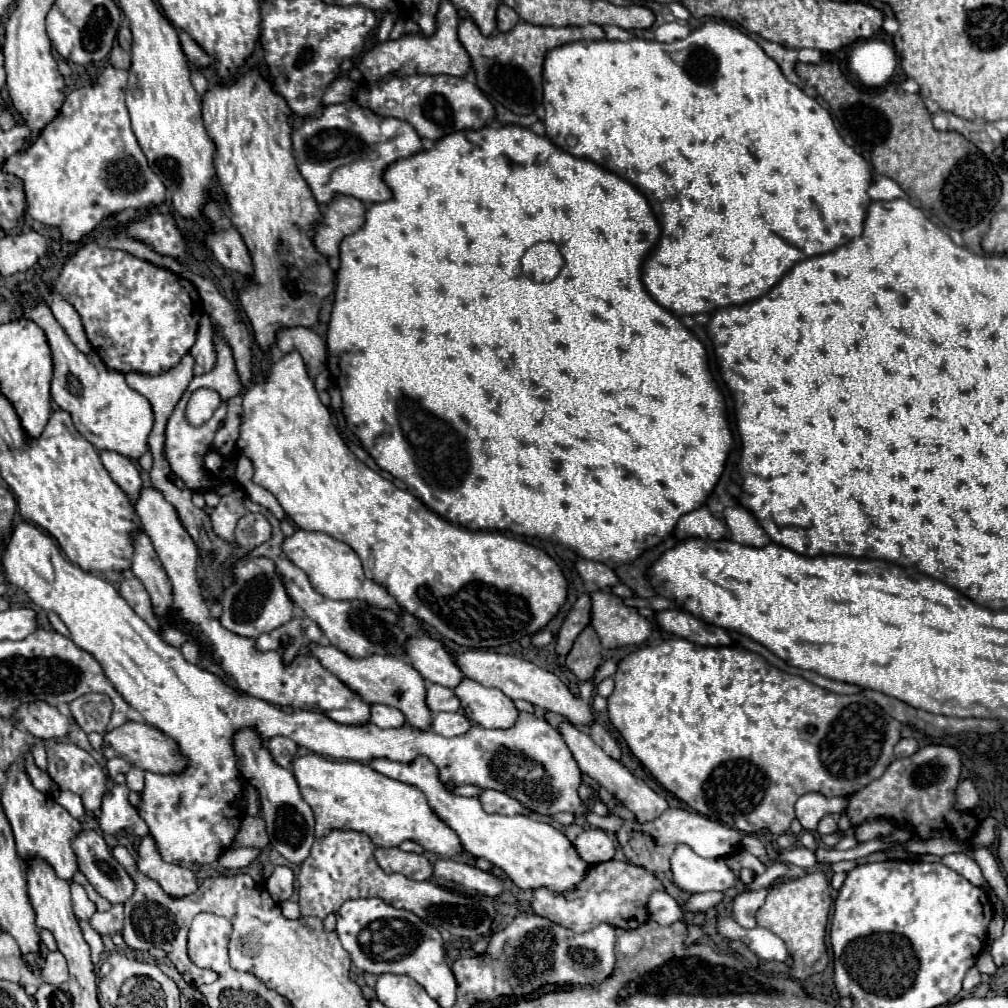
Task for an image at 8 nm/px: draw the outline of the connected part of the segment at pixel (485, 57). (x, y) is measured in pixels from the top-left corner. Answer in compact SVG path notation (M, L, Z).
M461 19L457 29L459 41L471 57L471 67L477 77L477 87L509 111L517 115L529 115L537 105L541 105L543 87L541 87L541 71L545 53L553 47L571 43L571 41L593 41L605 39L605 33L599 25L585 27L543 27L531 25L527 21L519 21L511 31L497 33L491 37L483 37L477 25L471 19Z

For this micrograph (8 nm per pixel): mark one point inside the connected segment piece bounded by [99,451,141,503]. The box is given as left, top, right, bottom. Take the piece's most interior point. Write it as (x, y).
(123, 472)

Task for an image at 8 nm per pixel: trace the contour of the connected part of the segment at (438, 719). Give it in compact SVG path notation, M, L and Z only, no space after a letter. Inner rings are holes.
M463 711L437 713L437 715L433 715L433 721L431 721L431 729L443 737L463 735L465 731L469 731L469 727L471 727L471 723L469 723L469 719L465 719Z

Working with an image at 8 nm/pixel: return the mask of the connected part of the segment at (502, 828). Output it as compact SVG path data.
M373 759L369 761L369 767L391 779L419 787L427 795L433 811L459 835L465 851L475 857L485 857L495 867L503 869L519 889L535 891L545 887L555 895L563 895L585 879L589 863L579 857L575 845L559 829L529 815L489 815L477 799L455 797L437 779L437 767L433 767L429 759L417 759L413 767L405 767L405 763L393 763L389 759Z

